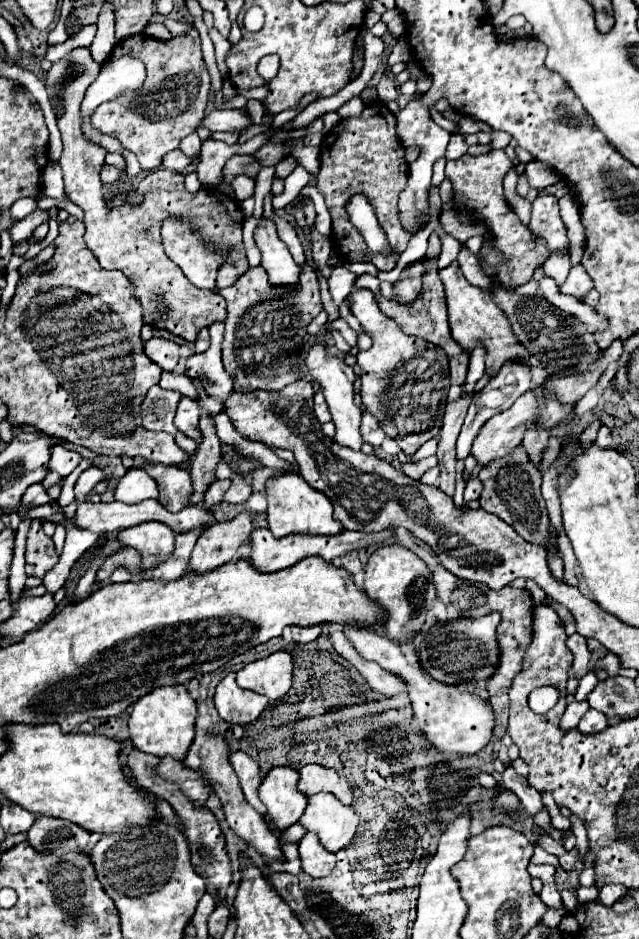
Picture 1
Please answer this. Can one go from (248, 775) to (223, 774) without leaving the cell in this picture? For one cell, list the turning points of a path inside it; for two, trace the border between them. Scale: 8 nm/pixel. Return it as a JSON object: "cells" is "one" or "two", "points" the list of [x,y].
{"cells":"two","points":[[230,752],[228,759],[237,773],[245,800],[265,819]]}

